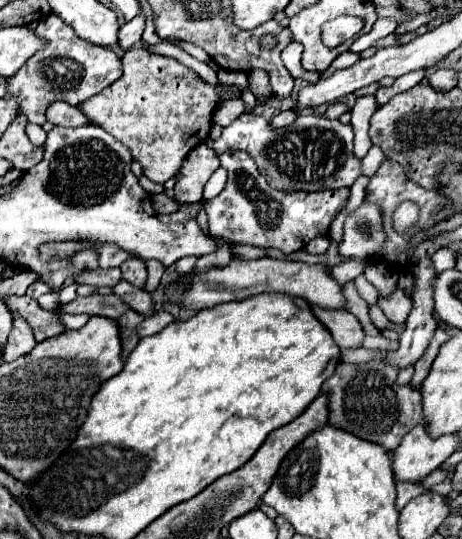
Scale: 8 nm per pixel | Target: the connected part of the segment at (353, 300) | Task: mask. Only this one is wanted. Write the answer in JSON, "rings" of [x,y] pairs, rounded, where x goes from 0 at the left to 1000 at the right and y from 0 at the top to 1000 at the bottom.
{"rings":[[[758,523],[758,527],[745,531],[745,553],[749,553],[749,575],[775,590],[775,597],[779,597],[788,620],[818,623],[823,612],[801,597],[797,564],[775,549],[775,542],[771,542],[771,534],[766,534],[766,523]]]}

